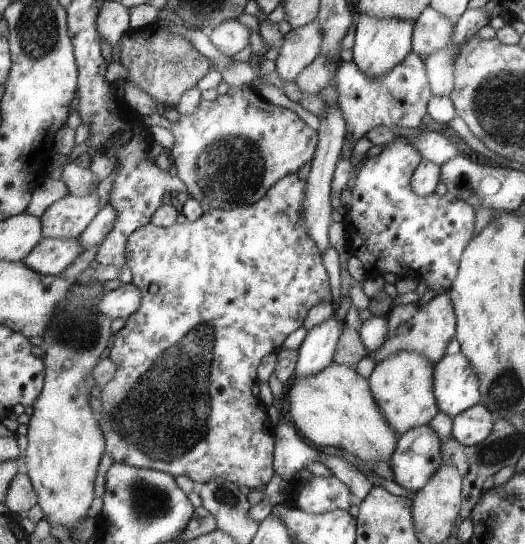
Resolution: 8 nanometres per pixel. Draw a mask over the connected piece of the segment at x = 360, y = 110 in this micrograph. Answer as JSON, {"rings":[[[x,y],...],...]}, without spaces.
{"rings":[[[413,52],[393,65],[383,77],[367,77],[355,61],[340,61],[333,77],[333,91],[337,93],[337,105],[346,121],[346,129],[351,131],[354,142],[375,126],[417,127],[426,113],[426,105],[431,96],[430,81],[425,77],[423,61]]]}

